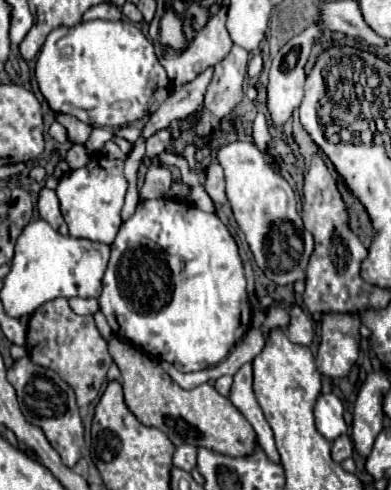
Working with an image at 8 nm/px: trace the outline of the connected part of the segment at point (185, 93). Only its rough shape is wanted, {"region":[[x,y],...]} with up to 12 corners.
{"region":[[213,69],[173,89],[141,135],[147,139],[171,121],[195,113]]}

